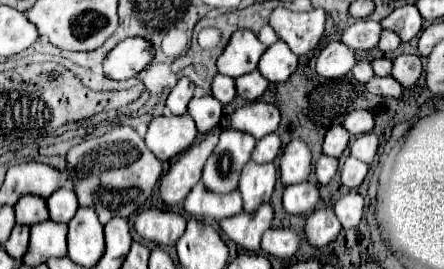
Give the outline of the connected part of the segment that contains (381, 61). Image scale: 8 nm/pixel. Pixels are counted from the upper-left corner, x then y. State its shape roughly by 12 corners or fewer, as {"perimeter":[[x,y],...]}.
{"perimeter":[[388,58],[372,60],[376,76],[390,76],[392,62]]}

